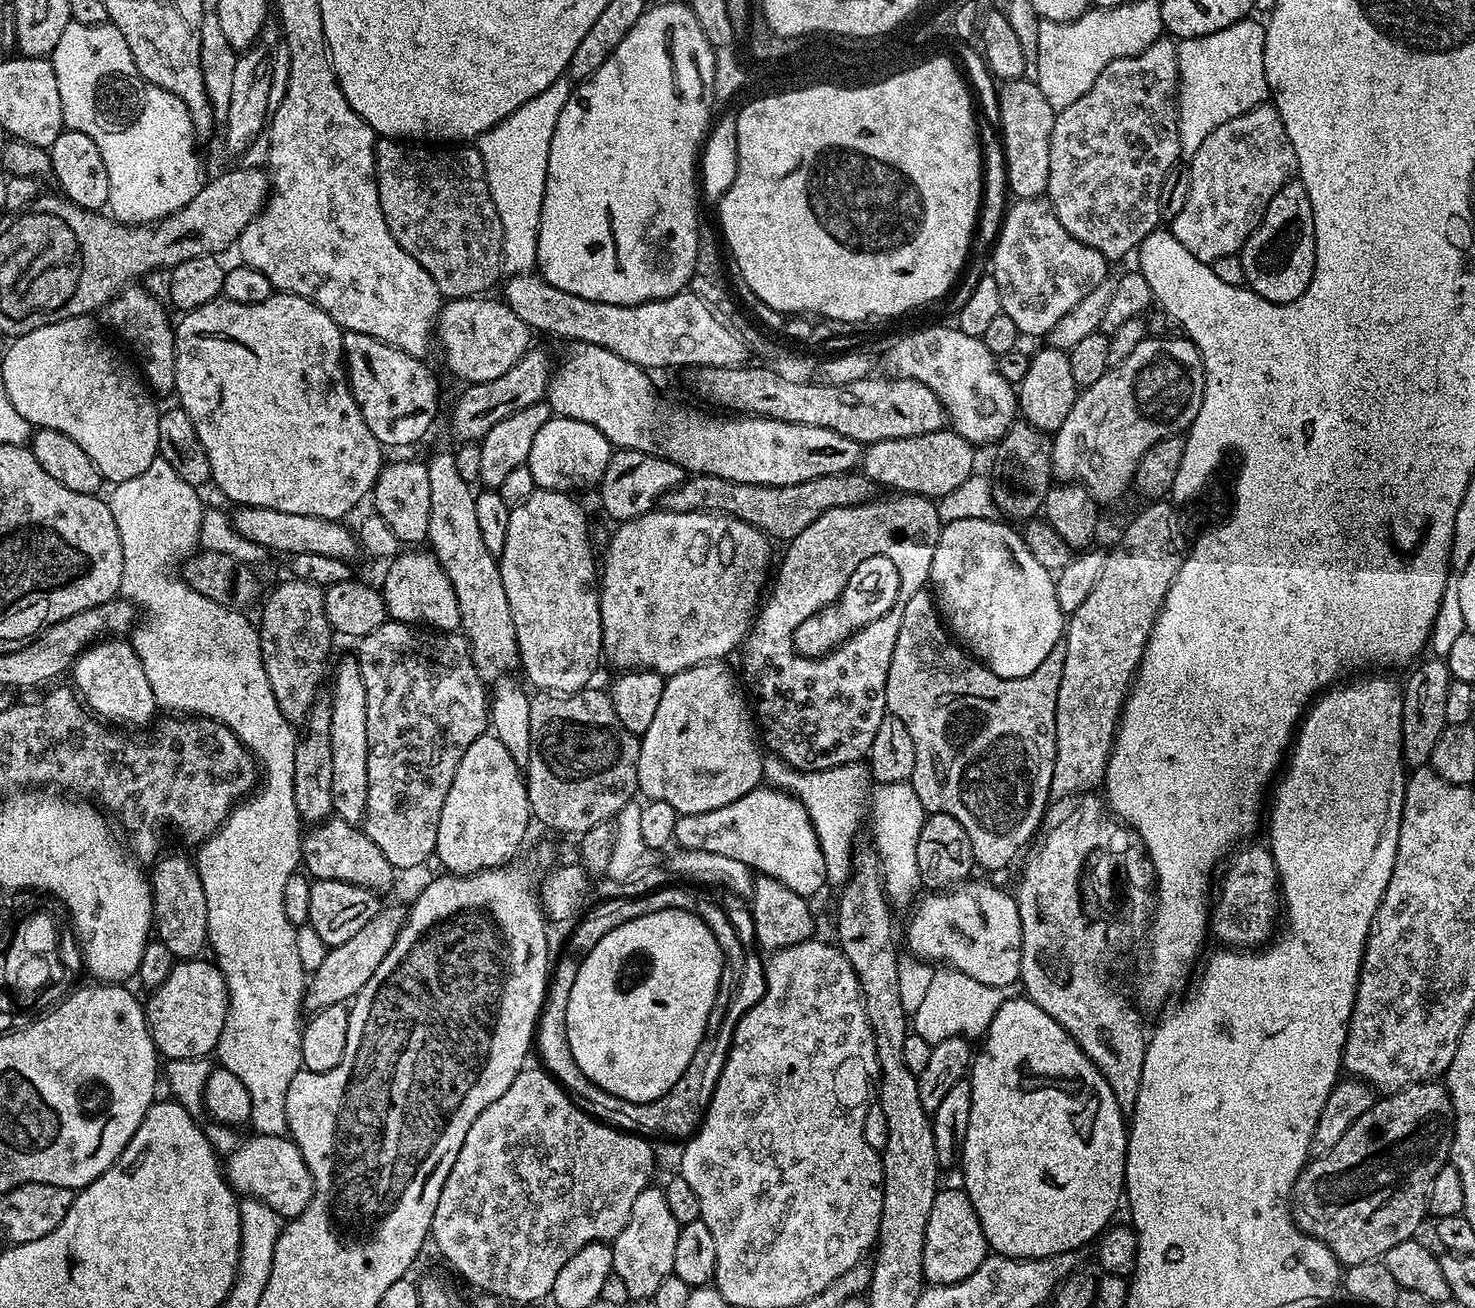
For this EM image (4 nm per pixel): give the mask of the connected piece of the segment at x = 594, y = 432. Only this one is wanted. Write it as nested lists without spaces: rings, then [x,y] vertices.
[[[555,415],[538,430],[536,437],[534,437],[533,445],[530,446],[527,466],[539,489],[572,492],[574,488],[597,485],[602,474],[605,473],[606,466],[609,465],[611,453],[612,445],[597,427],[590,425],[590,423],[578,422],[577,419],[566,419],[564,416]]]

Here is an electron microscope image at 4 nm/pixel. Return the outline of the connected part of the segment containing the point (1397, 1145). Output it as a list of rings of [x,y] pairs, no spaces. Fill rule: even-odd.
[[[1443,1083],[1415,1084],[1377,1099],[1331,1150],[1304,1165],[1290,1201],[1293,1222],[1307,1236],[1325,1244],[1341,1265],[1380,1260],[1398,1242],[1413,1239],[1424,1216],[1429,1215],[1430,1186],[1438,1170],[1449,1163],[1455,1125],[1454,1106]]]

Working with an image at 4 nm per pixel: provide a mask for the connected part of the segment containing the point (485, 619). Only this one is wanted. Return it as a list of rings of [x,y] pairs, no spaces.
[[[436,452],[432,457],[427,457],[426,463],[430,474],[430,530],[427,543],[442,570],[446,570],[450,586],[454,586],[460,611],[460,628],[462,635],[468,639],[474,666],[482,679],[493,682],[520,668],[518,638],[510,618],[510,602],[506,602],[506,589],[502,586],[500,565],[497,557],[492,556],[482,542],[474,511],[476,492],[458,475],[453,453]]]

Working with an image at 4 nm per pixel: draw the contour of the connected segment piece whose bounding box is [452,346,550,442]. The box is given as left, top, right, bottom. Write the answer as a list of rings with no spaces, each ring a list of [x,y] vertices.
[[[537,346],[529,347],[528,352],[506,374],[498,378],[490,378],[490,382],[467,385],[464,393],[456,400],[452,408],[452,432],[460,442],[479,442],[490,430],[490,426],[498,426],[502,418],[510,418],[518,410],[526,410],[526,406],[534,406],[545,399],[550,379],[548,356]]]

